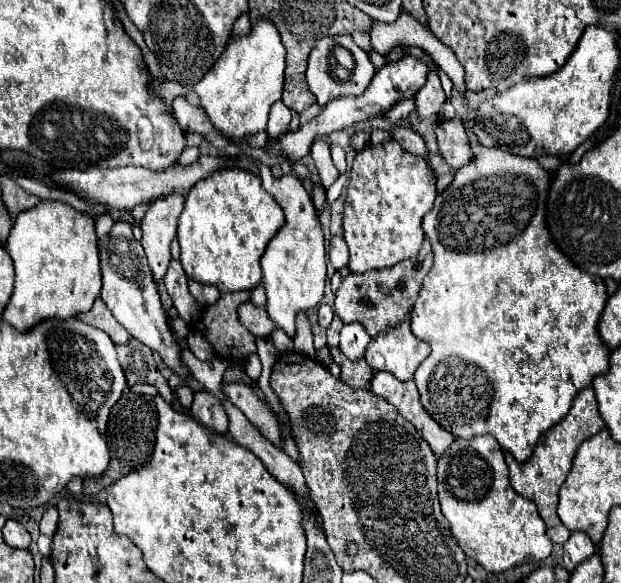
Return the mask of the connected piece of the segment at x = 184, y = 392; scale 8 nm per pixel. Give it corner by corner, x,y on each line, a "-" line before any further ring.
181,385
175,393
177,393
177,397
179,397
181,407
183,407
183,409
189,409
189,407
191,407
191,403
193,403
193,391
191,391
191,387

